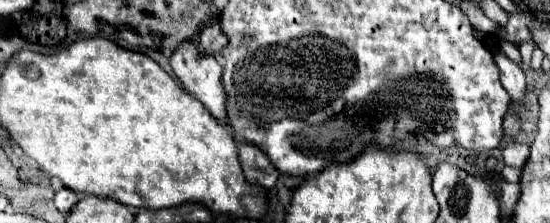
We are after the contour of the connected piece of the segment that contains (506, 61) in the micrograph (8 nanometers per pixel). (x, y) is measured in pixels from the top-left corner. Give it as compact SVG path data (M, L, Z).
M501 50L493 52L493 58L495 58L495 64L497 64L499 72L501 72L503 88L509 92L513 102L519 102L525 96L525 92L527 92L523 70L507 54L503 54Z

